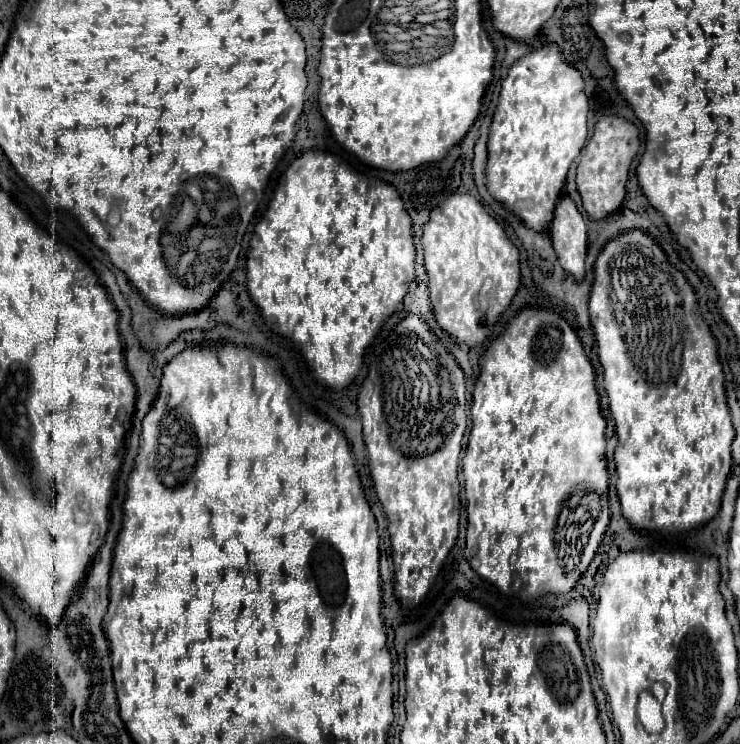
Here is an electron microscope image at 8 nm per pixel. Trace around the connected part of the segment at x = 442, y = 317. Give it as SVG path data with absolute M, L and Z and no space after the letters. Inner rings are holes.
M469 194L451 195L432 209L429 221L423 227L421 241L425 251L431 305L439 327L445 329L457 343L467 343L469 347L483 343L491 335L499 315L509 307L519 287L519 249L511 243L503 225L499 225Z

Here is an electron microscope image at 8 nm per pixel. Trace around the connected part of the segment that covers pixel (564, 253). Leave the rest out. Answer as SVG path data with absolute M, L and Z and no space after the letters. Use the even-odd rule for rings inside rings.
M561 195L557 201L553 221L549 225L549 235L561 267L577 281L581 281L585 275L587 229L583 215L569 195Z

